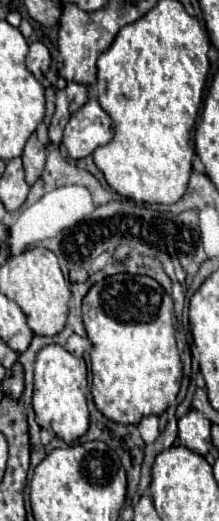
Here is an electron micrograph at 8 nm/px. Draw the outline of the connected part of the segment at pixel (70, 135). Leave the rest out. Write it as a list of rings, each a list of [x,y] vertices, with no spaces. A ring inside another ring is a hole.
[[[92,94],[88,102],[76,110],[66,128],[64,128],[64,140],[66,152],[72,160],[80,160],[90,156],[98,146],[110,142],[114,136],[114,126],[110,116],[100,108],[96,96]]]

